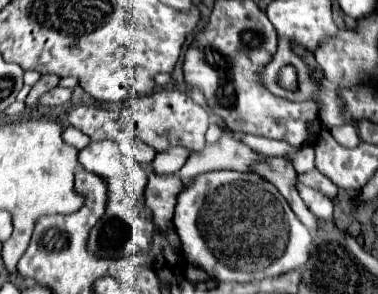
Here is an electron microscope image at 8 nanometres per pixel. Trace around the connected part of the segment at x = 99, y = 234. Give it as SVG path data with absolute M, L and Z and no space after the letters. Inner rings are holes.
M110 140L90 142L84 150L78 152L78 160L88 172L98 174L108 188L106 214L88 234L88 244L86 244L88 252L92 252L96 258L120 258L120 256L146 252L152 246L152 238L154 238L152 212L144 200L144 188L148 182L146 170L136 160L124 158L116 142Z

